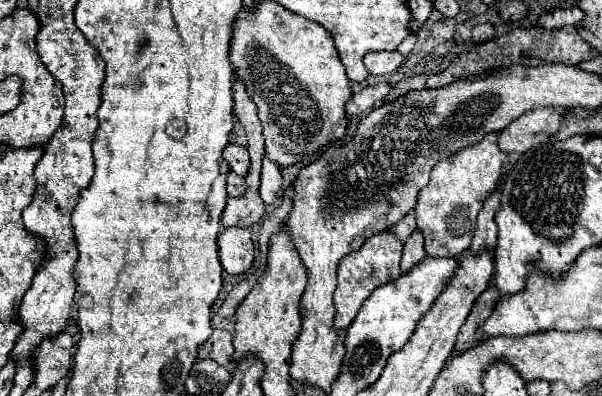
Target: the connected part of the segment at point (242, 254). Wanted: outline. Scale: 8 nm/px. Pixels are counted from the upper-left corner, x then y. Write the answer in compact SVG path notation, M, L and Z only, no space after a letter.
M226 228L218 236L220 260L228 274L244 274L254 262L254 244L248 228Z

